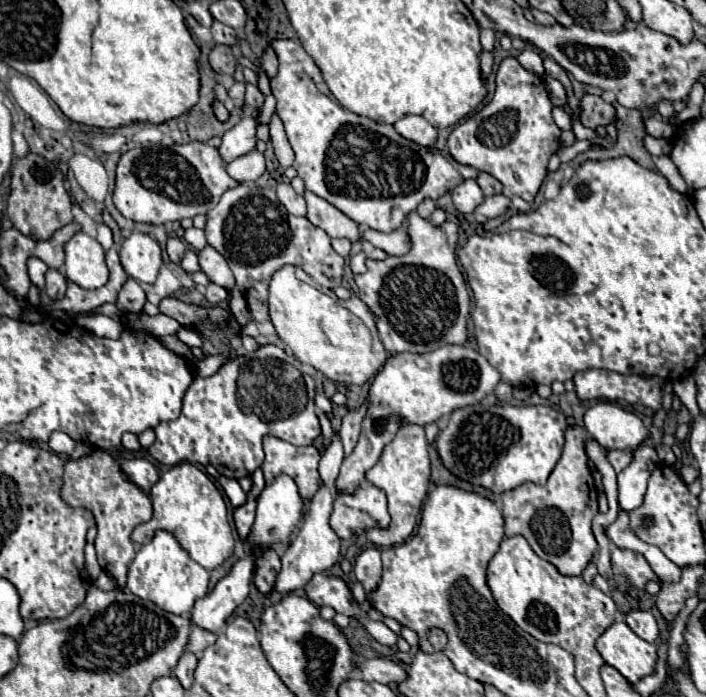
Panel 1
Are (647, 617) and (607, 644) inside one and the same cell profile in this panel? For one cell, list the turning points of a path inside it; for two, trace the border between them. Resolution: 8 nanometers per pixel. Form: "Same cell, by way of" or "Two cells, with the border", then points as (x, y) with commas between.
Two cells, with the border (622, 619), (639, 638), (658, 644)

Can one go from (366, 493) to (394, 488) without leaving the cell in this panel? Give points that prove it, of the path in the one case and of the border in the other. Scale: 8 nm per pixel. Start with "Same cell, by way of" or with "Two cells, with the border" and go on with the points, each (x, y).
Two cells, with the border (364, 534), (369, 528), (387, 527), (390, 522), (388, 500), (385, 491), (365, 480)

